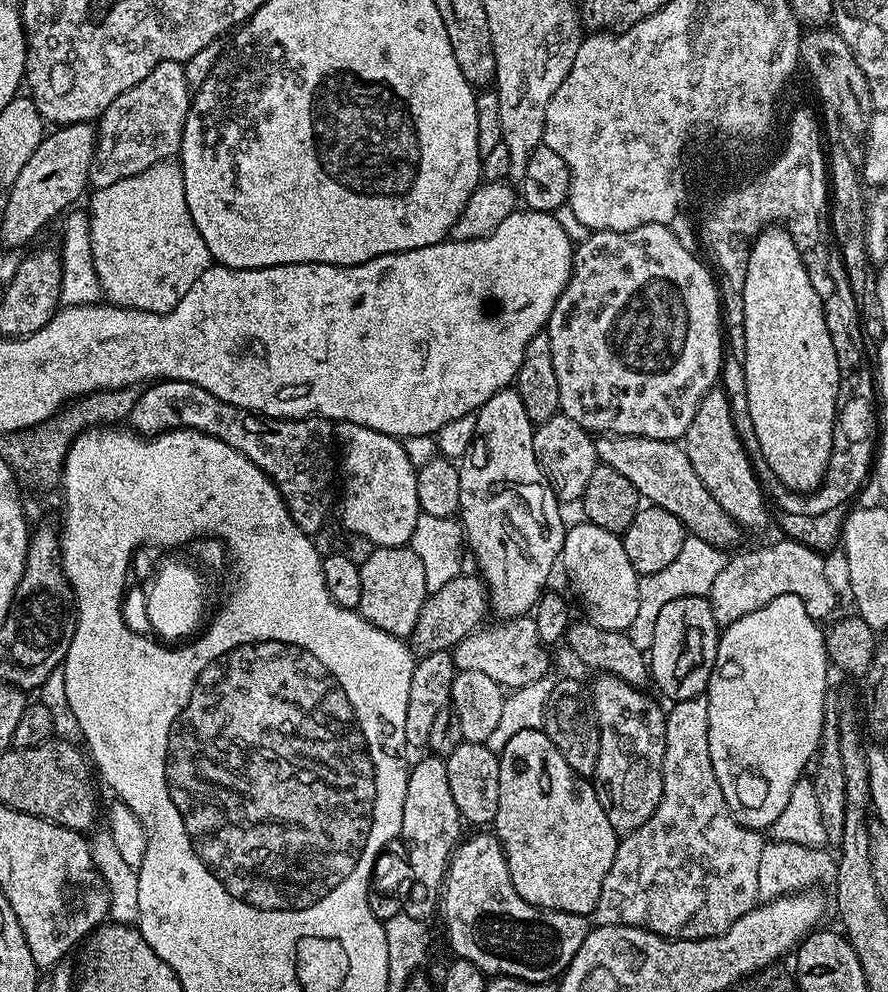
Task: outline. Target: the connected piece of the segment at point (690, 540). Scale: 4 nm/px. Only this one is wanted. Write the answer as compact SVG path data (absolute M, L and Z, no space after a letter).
M694 535L684 539L682 550L678 550L678 558L674 558L670 566L658 570L658 574L639 577L638 614L626 631L630 642L634 642L634 646L638 646L640 652L647 653L654 642L654 622L658 622L658 610L662 610L666 602L674 602L674 598L707 596L708 591L714 586L714 578L718 578L725 562L725 553L715 548L710 542Z

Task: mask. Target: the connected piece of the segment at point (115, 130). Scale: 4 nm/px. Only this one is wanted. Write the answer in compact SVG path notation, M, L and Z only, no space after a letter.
M178 60L158 62L142 82L118 94L98 121L89 185L93 189L114 186L114 182L122 178L142 174L142 170L150 170L150 166L171 161L180 151L189 103L190 85L184 65Z

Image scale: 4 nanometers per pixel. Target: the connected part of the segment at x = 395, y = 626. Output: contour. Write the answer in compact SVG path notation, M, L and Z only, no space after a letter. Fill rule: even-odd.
M411 546L402 548L373 547L370 558L360 565L362 574L362 598L358 609L363 623L378 626L391 636L411 637L418 614L428 598L426 586L426 570L422 570L422 562L418 554L414 554Z

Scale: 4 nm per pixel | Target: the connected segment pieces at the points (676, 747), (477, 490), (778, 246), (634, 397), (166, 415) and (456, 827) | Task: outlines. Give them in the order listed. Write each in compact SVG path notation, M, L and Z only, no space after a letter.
M707 695L695 696L694 698L686 698L685 700L677 700L667 709L664 725L666 725L666 746L664 747L664 761L662 762L662 774L664 775L664 793L658 802L658 810L654 810L654 814L650 817L649 822L652 828L660 828L662 832L666 832L666 840L670 844L670 848L674 850L674 854L668 858L668 854L664 856L664 860L654 860L654 864L630 864L626 866L626 872L622 870L616 872L616 867L612 864L610 870L606 874L606 882L602 882L602 894L598 894L598 902L596 903L596 911L594 920L597 925L602 924L629 924L635 928L645 928L647 932L653 932L659 936L666 937L667 940L705 940L711 936L723 936L726 930L730 930L730 926L734 926L734 922L738 922L738 918L742 918L742 914L746 914L750 909L756 907L758 903L758 866L759 859L762 858L762 852L766 845L765 838L760 836L761 833L754 828L742 826L732 816L730 806L726 802L726 798L722 794L722 786L718 786L718 778L714 778L714 766L710 762L710 750L708 749L708 698Z
M509 386L496 392L494 398L490 398L475 413L476 429L474 430L474 438L472 445L468 448L468 453L464 455L463 460L459 461L460 469L460 511L458 519L464 525L464 539L467 547L470 549L470 556L476 559L479 575L482 577L484 587L488 590L488 602L493 613L497 612L500 618L527 617L529 613L535 609L540 597L544 595L549 587L548 579L552 576L552 567L557 567L558 561L561 559L563 550L563 540L566 531L566 523L560 517L561 501L556 499L554 490L550 490L550 486L546 482L546 478L542 474L542 470L538 466L538 462L534 458L534 438L532 433L534 425L530 414L526 414L526 406L522 406L522 398L517 394L515 387Z
M769 226L763 232L757 234L752 241L749 250L749 262L746 266L745 288L745 360L743 362L746 378L746 393L749 398L751 421L754 424L754 434L762 446L762 454L766 454L766 462L774 474L778 474L781 482L795 492L812 492L818 488L828 469L830 454L832 453L832 435L834 434L834 422L836 421L836 403L838 402L838 390L840 389L841 374L838 368L838 358L835 357L834 344L831 342L830 333L826 328L823 318L822 292L810 282L810 275L804 265L802 250L794 242L792 233L780 226Z
M647 224L625 232L589 231L584 241L575 245L572 253L572 267L566 277L564 289L559 289L556 305L548 316L546 331L550 338L550 354L554 354L554 375L558 377L558 398L560 412L566 418L578 422L593 434L613 436L645 436L655 440L679 441L686 434L702 398L721 379L722 315L721 293L717 281L712 281L709 265L699 260L667 224Z
M161 380L153 383L146 392L141 391L134 402L134 408L127 417L131 431L144 438L155 438L162 432L175 432L177 428L189 428L192 432L205 432L208 436L226 442L234 450L241 452L254 466L258 466L274 482L280 492L288 513L305 534L315 534L329 523L328 511L332 508L332 483L338 480L338 456L334 451L334 428L323 416L305 416L303 420L278 420L271 416L261 416L248 412L245 408L222 402L214 398L210 390L202 390L194 382L181 380Z
M424 754L424 757L417 764L415 761L411 765L408 774L400 836L402 840L408 843L406 859L408 865L412 867L413 881L417 885L420 883L426 891L439 893L443 889L444 881L448 875L448 862L451 860L453 851L461 839L460 826L462 826L462 819L458 806L454 804L454 797L450 792L450 783L447 782L447 766L445 761L441 757Z

